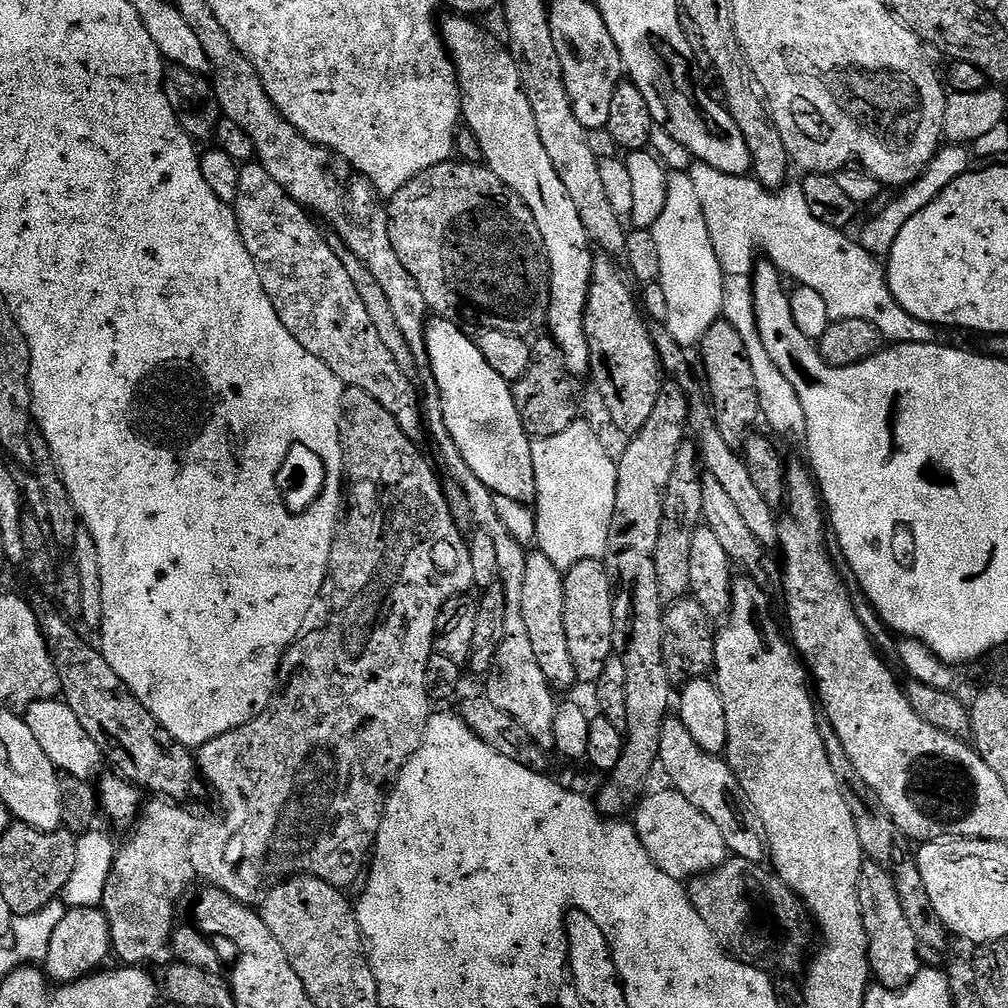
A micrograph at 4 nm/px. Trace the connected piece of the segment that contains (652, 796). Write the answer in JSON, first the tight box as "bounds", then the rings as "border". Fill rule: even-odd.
{"bounds":[634,790,730,882],"border":[[[675,790],[667,791],[649,791],[639,801],[634,812],[634,827],[642,846],[646,846],[646,854],[650,854],[653,862],[663,872],[670,874],[670,878],[687,882],[694,876],[722,866],[730,853],[726,838],[722,838],[718,826],[714,826],[714,822],[710,822],[702,810],[690,806],[690,802],[686,802],[686,798],[682,798],[682,794]]]}

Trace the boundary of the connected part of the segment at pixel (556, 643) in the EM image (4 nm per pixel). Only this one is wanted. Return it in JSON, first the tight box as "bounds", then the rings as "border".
{"bounds":[522,550,577,690],"border":[[[539,550],[529,551],[526,558],[526,574],[522,585],[522,622],[526,622],[526,630],[538,658],[538,667],[542,669],[542,674],[546,674],[546,682],[556,690],[575,685],[577,678],[574,661],[566,646],[564,572]]]}

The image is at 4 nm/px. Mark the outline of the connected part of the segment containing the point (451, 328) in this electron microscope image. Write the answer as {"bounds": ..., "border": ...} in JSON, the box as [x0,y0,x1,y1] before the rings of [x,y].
{"bounds":[424,318,536,505],"border":[[[439,318],[429,319],[424,329],[424,341],[426,342],[426,350],[428,351],[428,368],[432,377],[436,380],[436,385],[440,391],[442,398],[442,414],[446,420],[446,430],[450,430],[450,438],[454,438],[454,442],[458,446],[458,450],[462,454],[462,458],[466,458],[466,466],[470,466],[470,470],[474,470],[474,474],[478,474],[478,482],[485,484],[493,494],[502,498],[515,500],[520,504],[531,505],[536,499],[536,479],[534,478],[534,458],[532,457],[532,440],[526,434],[526,430],[522,426],[522,418],[518,418],[518,406],[514,406],[514,398],[512,397],[512,384],[502,378],[502,374],[498,374],[498,370],[490,367],[490,362],[486,362],[486,358],[482,358],[482,350],[479,343],[475,339],[471,340],[469,333],[465,331],[461,325],[442,320]]]}

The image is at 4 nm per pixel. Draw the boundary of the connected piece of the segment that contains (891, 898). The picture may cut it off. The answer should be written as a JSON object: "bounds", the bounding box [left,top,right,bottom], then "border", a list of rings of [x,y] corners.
{"bounds":[858,862,922,988],"border":[[[865,862],[860,868],[860,881],[858,882],[858,902],[862,906],[862,918],[866,926],[868,939],[868,961],[872,967],[875,983],[881,988],[905,988],[913,978],[920,973],[922,967],[918,954],[918,938],[914,938],[914,929],[902,911],[902,902],[898,902],[898,890],[894,890],[894,878],[882,870],[882,866]]]}

